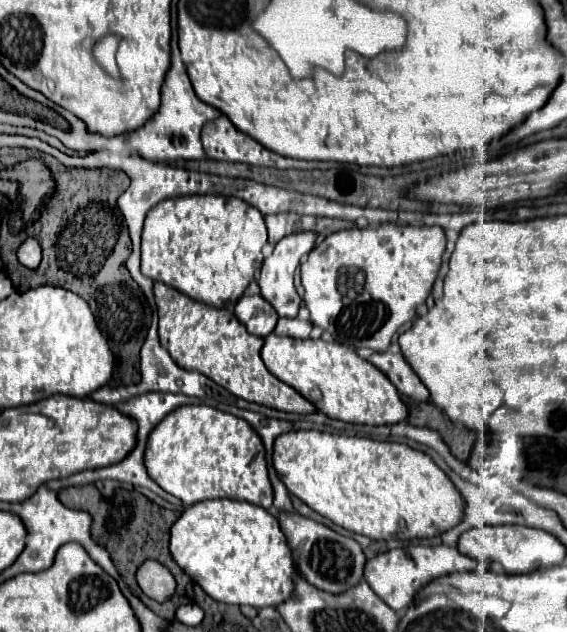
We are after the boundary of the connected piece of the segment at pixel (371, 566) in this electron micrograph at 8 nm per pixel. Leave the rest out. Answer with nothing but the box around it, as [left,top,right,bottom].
[365,545,479,613]

